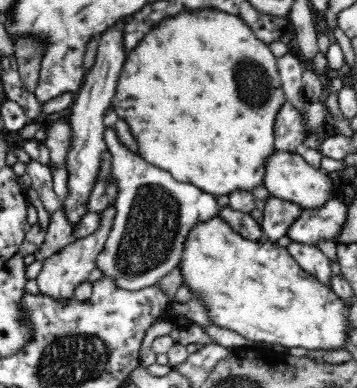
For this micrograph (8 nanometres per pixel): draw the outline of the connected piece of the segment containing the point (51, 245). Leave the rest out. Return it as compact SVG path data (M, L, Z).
M61 207L51 214L44 242L34 252L31 259L36 259L41 263L45 262L47 258L51 258L61 248L75 242L77 238L73 236L72 232L73 228L66 219L64 210Z

